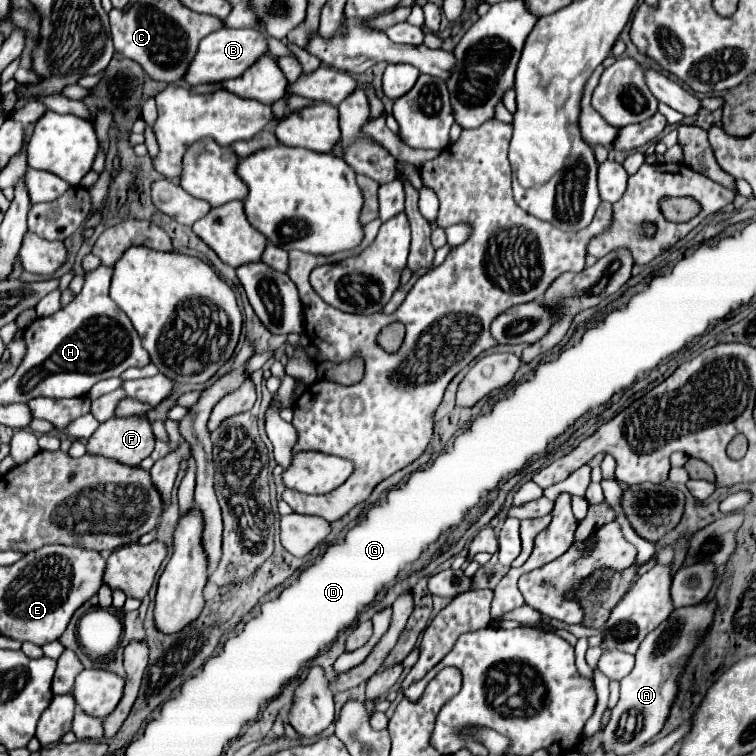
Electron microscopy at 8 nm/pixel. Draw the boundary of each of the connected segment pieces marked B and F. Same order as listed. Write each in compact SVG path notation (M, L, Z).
M220 28L212 34L208 34L200 42L200 50L198 50L196 58L192 60L184 80L190 86L196 86L196 84L210 84L210 82L222 82L228 78L236 78L264 54L268 54L268 42L266 42L264 34L260 34L258 30L254 30L254 28L240 28L240 30Z
M128 416L128 418L110 418L108 422L100 424L98 430L88 438L86 442L86 452L92 456L104 456L104 458L112 458L120 464L126 466L138 466L144 458L150 456L150 452L154 450L154 434L152 428L148 424L148 420L140 418L140 416Z

